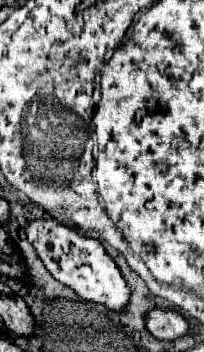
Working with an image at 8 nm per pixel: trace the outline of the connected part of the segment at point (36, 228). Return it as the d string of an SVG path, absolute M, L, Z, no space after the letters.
M52 218L32 220L26 228L26 236L28 242L36 248L44 266L50 270L50 274L64 286L70 286L80 298L106 306L108 310L118 314L128 306L132 290L124 280L124 276L120 274L116 262L108 256L108 252L98 240L84 238L76 230L70 230Z

